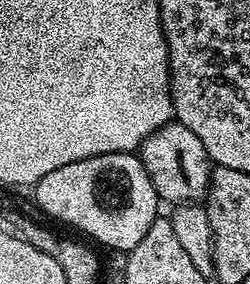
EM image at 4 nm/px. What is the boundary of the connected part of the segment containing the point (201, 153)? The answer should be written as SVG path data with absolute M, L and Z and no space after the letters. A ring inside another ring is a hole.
M179 122L164 124L144 139L138 149L138 155L146 166L146 174L150 174L150 182L154 182L154 190L161 201L173 200L171 203L179 206L200 202L207 197L210 161L206 146L202 146L199 138L191 130L186 130L186 126Z

